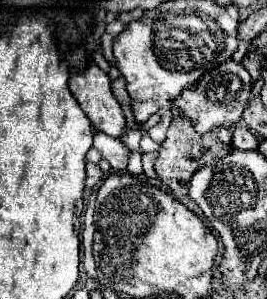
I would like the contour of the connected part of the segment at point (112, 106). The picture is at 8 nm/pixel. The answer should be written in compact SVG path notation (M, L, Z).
M92 60L88 62L88 66L86 66L80 74L72 74L70 92L78 98L80 108L84 110L84 114L90 118L92 126L94 126L98 132L104 132L104 134L114 136L114 138L120 138L120 136L126 132L126 118L124 118L124 114L122 114L122 108L120 108L118 100L112 96L110 78L108 78L108 74L104 74Z

